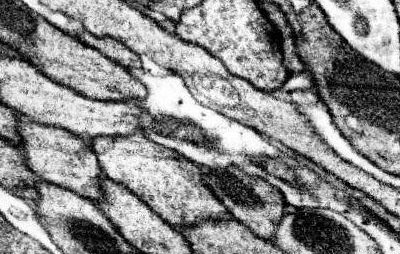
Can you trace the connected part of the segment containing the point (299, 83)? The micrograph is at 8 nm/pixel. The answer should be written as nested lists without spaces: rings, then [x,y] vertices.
[[[291,75],[283,85],[281,85],[281,91],[297,91],[297,89],[309,89],[309,83],[311,83],[311,77],[309,75]]]

